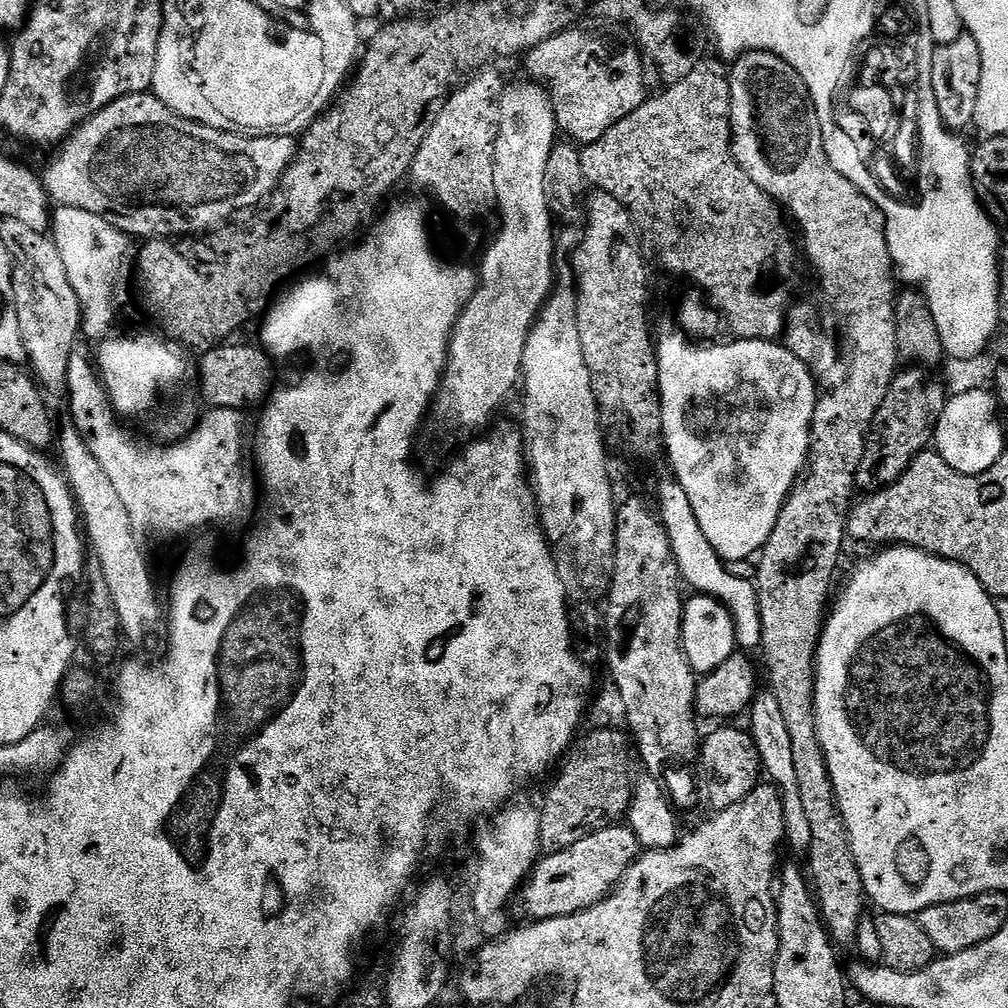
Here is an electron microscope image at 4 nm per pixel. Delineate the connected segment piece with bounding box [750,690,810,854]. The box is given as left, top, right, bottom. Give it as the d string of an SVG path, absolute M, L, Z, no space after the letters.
M771 690L757 691L750 705L752 725L750 731L756 749L760 755L763 775L780 790L780 801L784 811L784 839L786 848L792 852L806 854L810 850L810 822L806 818L806 809L802 806L802 797L798 795L798 778L794 771L794 754L791 753L790 736L786 731L786 722L782 722L782 710L778 707L778 698Z

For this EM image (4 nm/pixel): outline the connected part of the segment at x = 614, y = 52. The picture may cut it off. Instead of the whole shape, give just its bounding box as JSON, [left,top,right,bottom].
[527,26,646,142]

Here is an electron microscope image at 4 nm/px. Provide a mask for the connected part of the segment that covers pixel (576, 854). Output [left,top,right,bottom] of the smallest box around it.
[523,826,641,921]

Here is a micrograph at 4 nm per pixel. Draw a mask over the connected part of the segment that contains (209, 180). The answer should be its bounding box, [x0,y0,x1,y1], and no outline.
[42,92,297,242]

